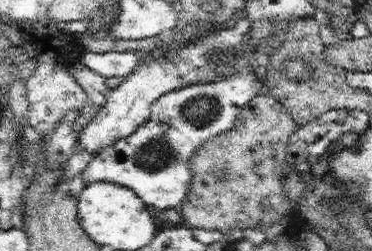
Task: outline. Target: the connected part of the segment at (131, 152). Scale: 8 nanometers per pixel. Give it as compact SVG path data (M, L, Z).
M242 68L237 74L218 78L213 82L193 83L192 86L169 91L152 103L148 119L137 126L132 135L118 139L109 150L94 156L79 177L84 179L86 186L91 185L92 182L109 182L128 187L142 199L142 202L156 209L163 209L163 211L170 208L179 209L192 184L190 160L194 157L194 152L210 138L233 129L234 122L246 103L265 90L266 83L260 82L254 72Z

